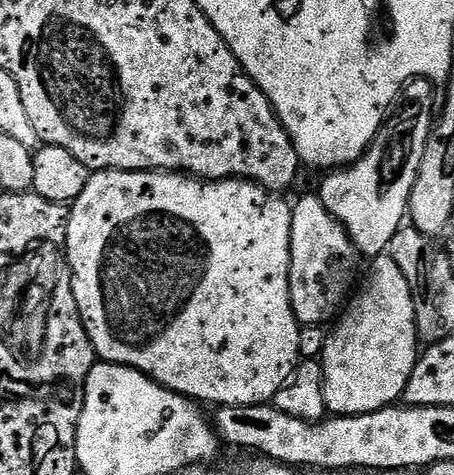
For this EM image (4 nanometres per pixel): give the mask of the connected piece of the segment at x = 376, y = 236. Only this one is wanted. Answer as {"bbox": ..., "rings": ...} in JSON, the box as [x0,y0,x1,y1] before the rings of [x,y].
{"bbox":[318,78,434,256],"rings":[[[425,78],[409,83],[406,88],[408,104],[385,122],[374,141],[364,150],[363,157],[354,164],[327,172],[321,178],[324,180],[318,194],[322,205],[344,227],[361,256],[383,256],[405,222],[424,146],[434,126],[432,91],[433,84]]]}

